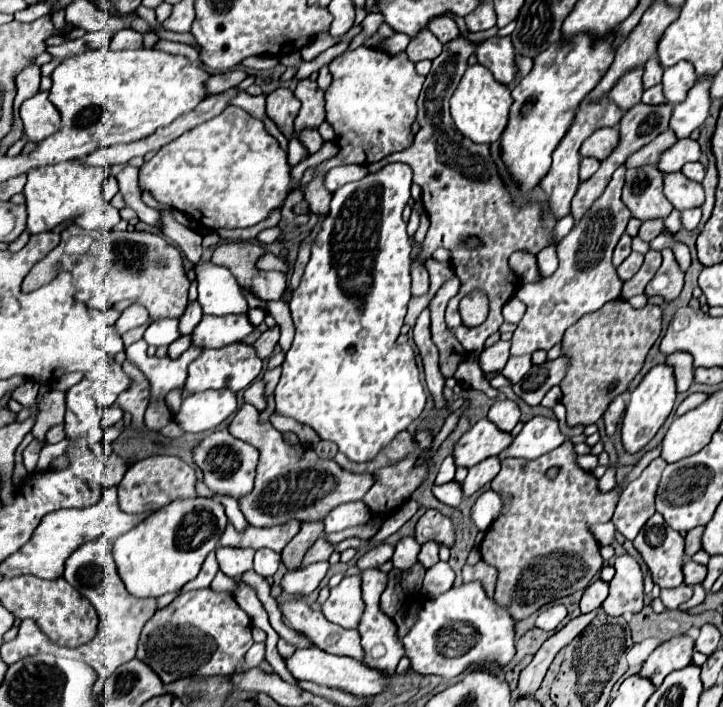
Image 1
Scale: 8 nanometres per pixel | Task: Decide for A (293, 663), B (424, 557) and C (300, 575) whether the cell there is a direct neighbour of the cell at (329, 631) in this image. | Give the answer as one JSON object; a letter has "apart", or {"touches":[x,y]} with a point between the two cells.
{"A":{"touches":[337,654]},"B":"apart","C":{"touches":[297,597]}}

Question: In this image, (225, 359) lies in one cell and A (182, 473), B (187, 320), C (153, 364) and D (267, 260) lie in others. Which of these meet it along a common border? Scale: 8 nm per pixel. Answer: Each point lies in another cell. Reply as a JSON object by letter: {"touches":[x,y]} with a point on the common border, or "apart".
{"A":"apart","B":"apart","C":{"touches":[188,367]},"D":"apart"}

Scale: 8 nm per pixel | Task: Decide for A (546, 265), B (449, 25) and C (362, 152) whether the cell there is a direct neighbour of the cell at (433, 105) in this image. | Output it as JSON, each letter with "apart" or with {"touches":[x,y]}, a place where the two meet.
{"A":{"touches":[545,247]},"B":{"touches":[452,39]},"C":{"touches":[393,152]}}

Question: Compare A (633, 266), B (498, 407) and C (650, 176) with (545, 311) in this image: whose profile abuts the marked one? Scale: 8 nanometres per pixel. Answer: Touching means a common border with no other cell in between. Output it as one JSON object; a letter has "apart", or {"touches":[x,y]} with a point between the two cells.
{"A":{"touches":[618,275]},"B":"apart","C":{"touches":[621,194]}}

